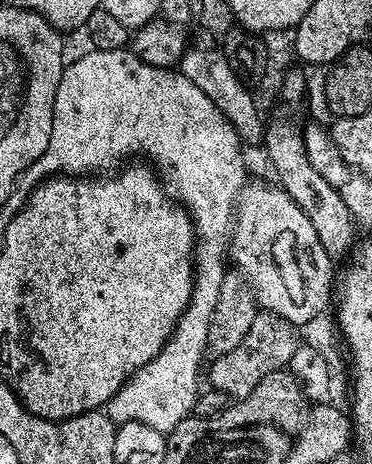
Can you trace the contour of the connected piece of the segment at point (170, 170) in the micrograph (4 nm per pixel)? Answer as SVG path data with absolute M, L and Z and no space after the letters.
M126 48L95 49L90 52L64 68L57 95L53 99L53 131L49 135L49 147L45 147L42 155L28 169L23 170L21 181L27 187L34 187L44 179L60 175L91 175L96 172L94 169L110 170L107 168L111 161L131 157L134 153L144 153L148 157L144 158L153 166L168 194L190 215L191 226L195 228L195 278L189 303L173 335L163 344L161 351L145 367L138 369L105 406L107 416L116 426L136 421L166 435L175 430L177 423L192 416L194 409L191 408L199 397L199 368L207 353L209 327L213 323L217 295L221 295L221 283L229 272L225 254L231 244L231 227L235 224L239 194L243 192L248 178L246 179L247 173L243 169L227 169L226 155L215 153L213 122L187 121L189 86L183 73L174 68L150 66Z

